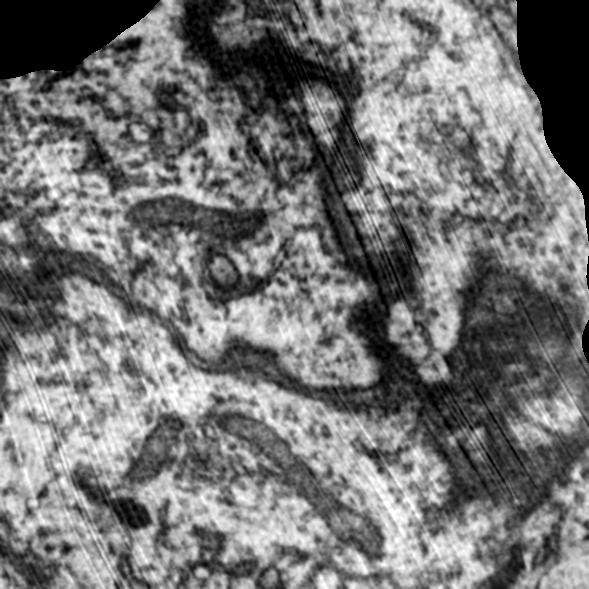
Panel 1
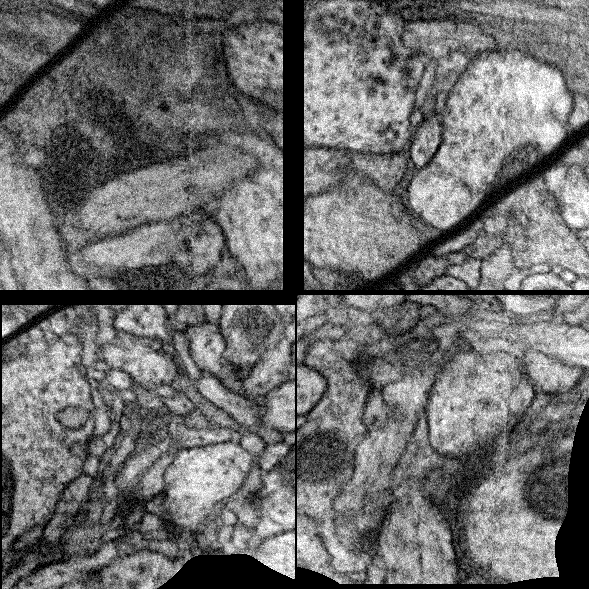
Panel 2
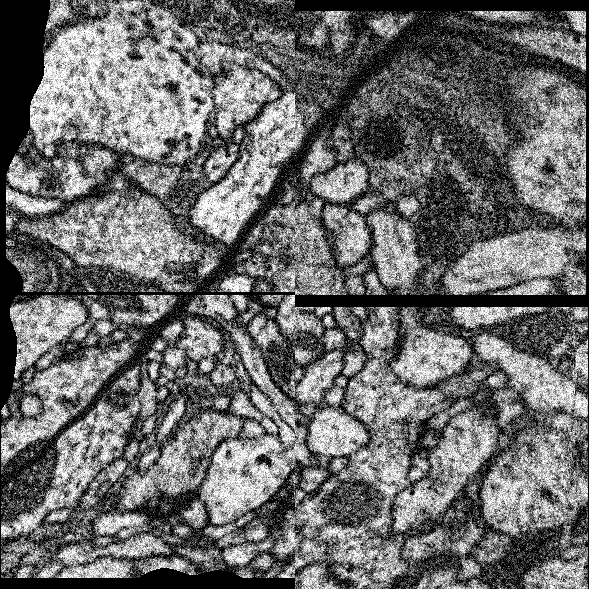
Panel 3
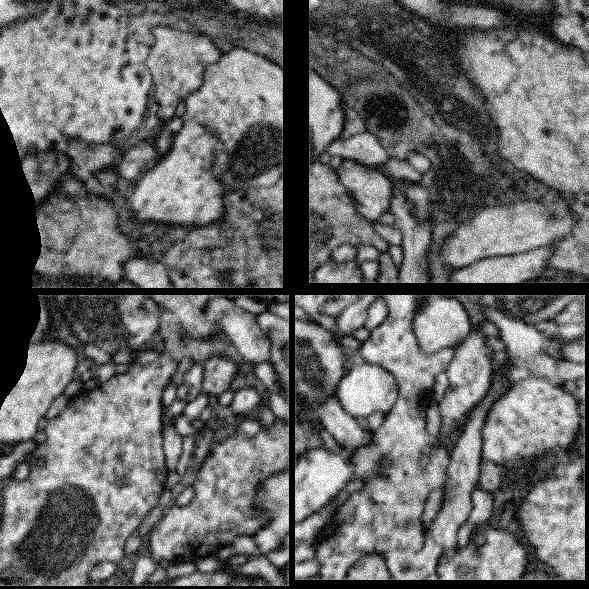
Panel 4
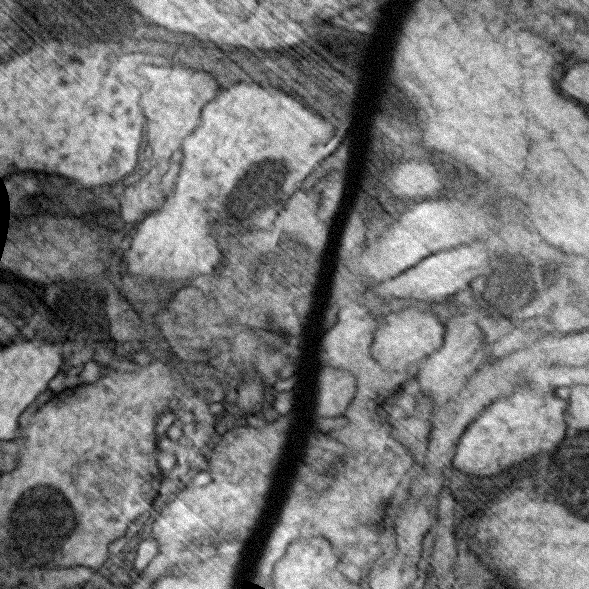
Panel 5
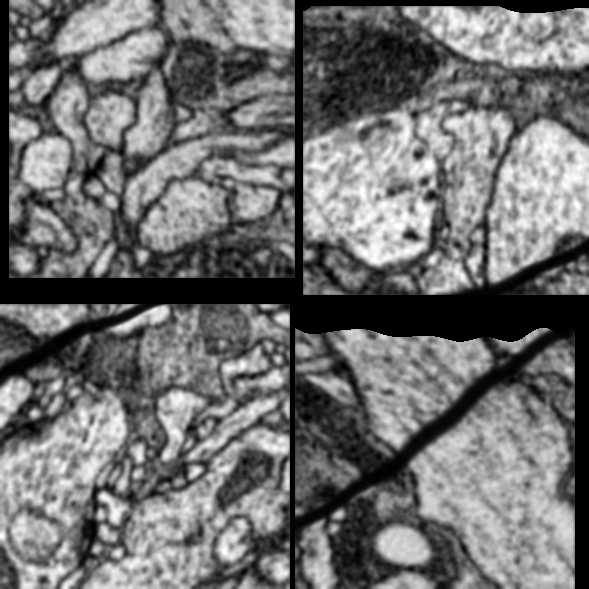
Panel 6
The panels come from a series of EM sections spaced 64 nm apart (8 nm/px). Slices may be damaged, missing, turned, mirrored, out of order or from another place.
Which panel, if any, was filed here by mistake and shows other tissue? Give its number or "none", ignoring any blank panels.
1

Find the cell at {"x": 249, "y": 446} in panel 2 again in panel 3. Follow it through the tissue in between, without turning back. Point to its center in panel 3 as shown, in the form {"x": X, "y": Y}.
{"x": 285, "y": 434}

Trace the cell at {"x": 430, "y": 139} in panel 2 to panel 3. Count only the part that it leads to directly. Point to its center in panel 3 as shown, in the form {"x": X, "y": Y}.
{"x": 218, "y": 163}

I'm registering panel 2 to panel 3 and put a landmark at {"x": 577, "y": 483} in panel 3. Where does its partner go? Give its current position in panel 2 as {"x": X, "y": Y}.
{"x": 517, "y": 389}

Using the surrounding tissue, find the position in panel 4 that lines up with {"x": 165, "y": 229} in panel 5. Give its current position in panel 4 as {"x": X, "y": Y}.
{"x": 164, "y": 186}

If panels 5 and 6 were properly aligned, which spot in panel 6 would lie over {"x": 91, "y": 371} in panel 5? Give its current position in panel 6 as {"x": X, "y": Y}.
{"x": 57, "y": 404}

